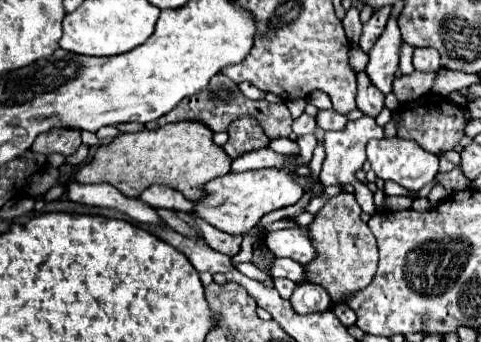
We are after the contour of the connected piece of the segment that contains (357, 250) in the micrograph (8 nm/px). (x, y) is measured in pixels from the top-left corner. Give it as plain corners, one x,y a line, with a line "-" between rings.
344,191
330,197
308,225
308,235
316,247
316,257
304,267
304,271
308,273
308,283
316,283
326,289
332,305
346,303
352,293
368,287
378,267
376,239
368,225
360,219
360,213
362,211
354,195

